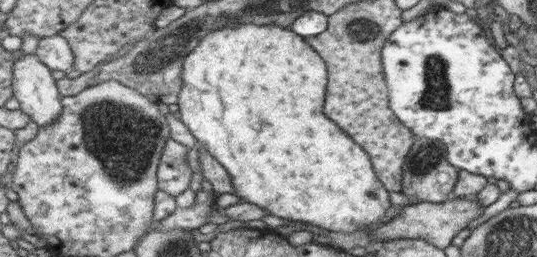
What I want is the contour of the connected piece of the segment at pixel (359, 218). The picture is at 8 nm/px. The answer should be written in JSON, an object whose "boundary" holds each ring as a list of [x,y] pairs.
{"boundary":[[[251,21],[231,22],[221,28],[211,30],[199,40],[199,44],[183,58],[182,71],[180,72],[182,86],[178,93],[176,104],[179,106],[181,121],[187,125],[189,131],[203,145],[209,153],[229,173],[233,183],[233,193],[241,201],[253,203],[269,212],[269,215],[301,221],[328,229],[328,231],[343,231],[353,233],[356,230],[368,231],[385,220],[385,214],[391,207],[389,192],[381,181],[377,179],[373,165],[367,153],[351,141],[333,121],[323,115],[323,101],[325,101],[325,87],[327,87],[327,67],[323,59],[317,55],[306,43],[306,39],[293,33],[289,27],[283,28],[277,24],[253,24]]]}

